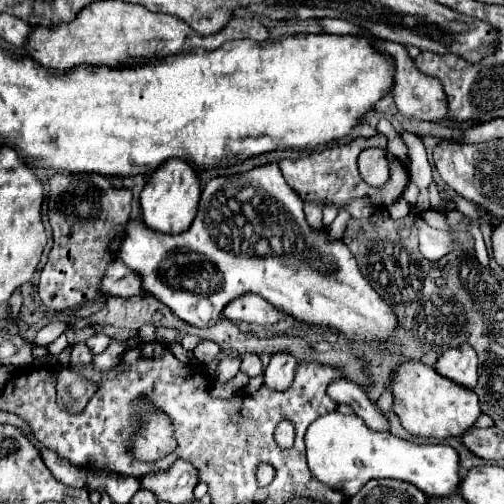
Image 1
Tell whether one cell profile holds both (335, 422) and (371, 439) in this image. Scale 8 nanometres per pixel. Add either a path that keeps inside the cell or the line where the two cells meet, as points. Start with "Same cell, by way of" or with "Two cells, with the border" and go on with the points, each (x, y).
Same cell, by way of (352, 432)

